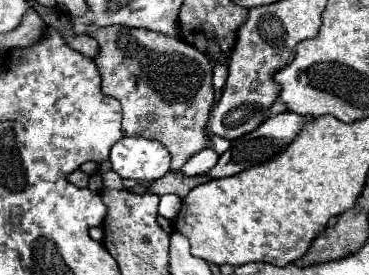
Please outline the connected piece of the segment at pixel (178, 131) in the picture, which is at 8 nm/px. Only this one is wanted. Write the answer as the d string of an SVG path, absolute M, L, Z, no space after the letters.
M92 25L90 35L100 45L98 55L92 61L102 77L102 93L120 101L122 129L126 135L138 135L138 137L160 141L172 155L174 171L182 169L182 165L192 155L210 147L210 135L206 131L206 123L214 103L214 87L212 87L212 73L210 73L212 63L204 53L200 53L198 49L194 49L192 45L184 43L178 37L170 37L146 29L132 29L132 27L126 31L124 25L110 25L110 27Z

